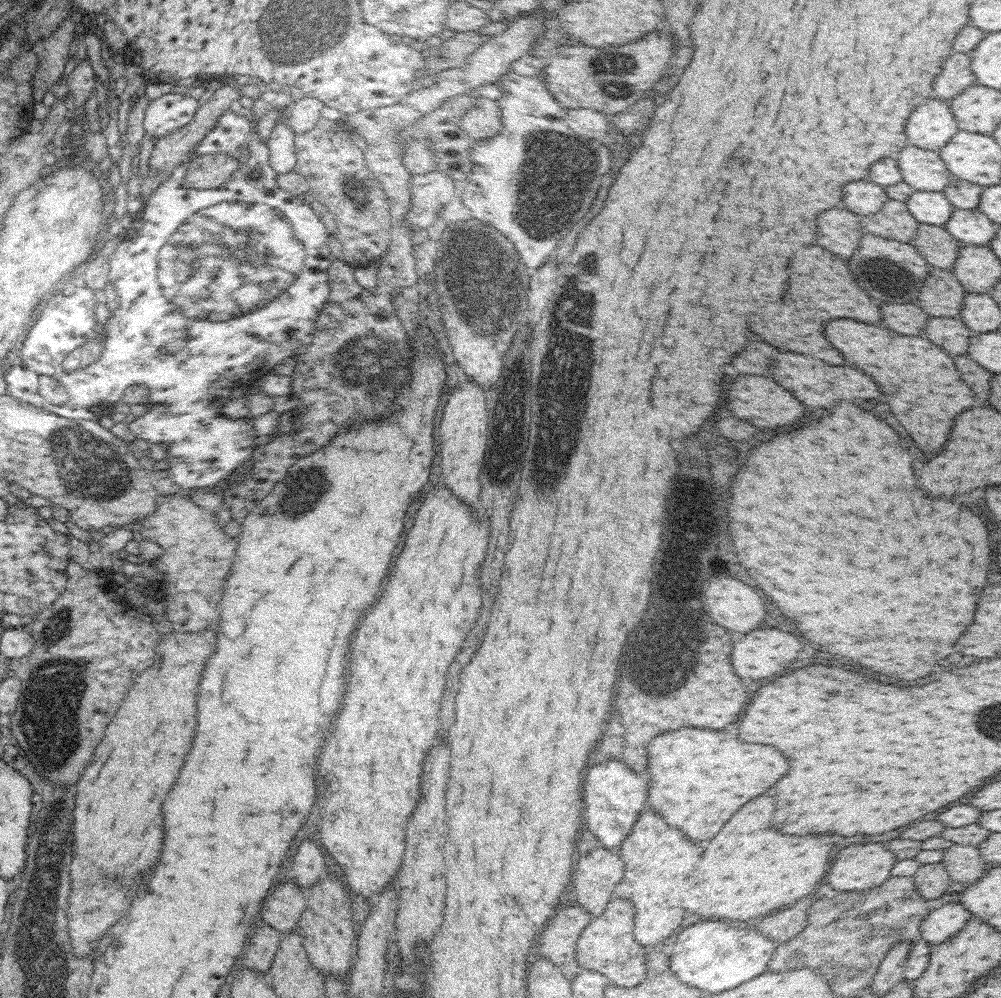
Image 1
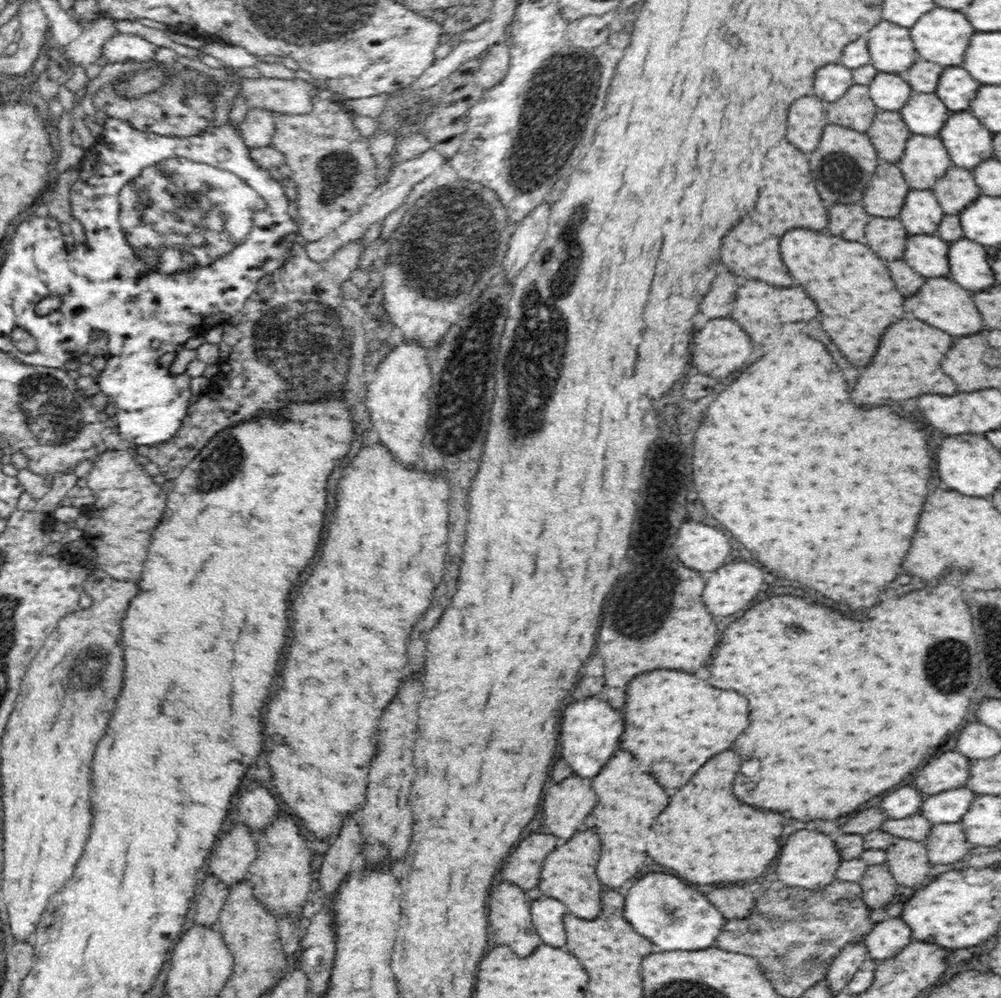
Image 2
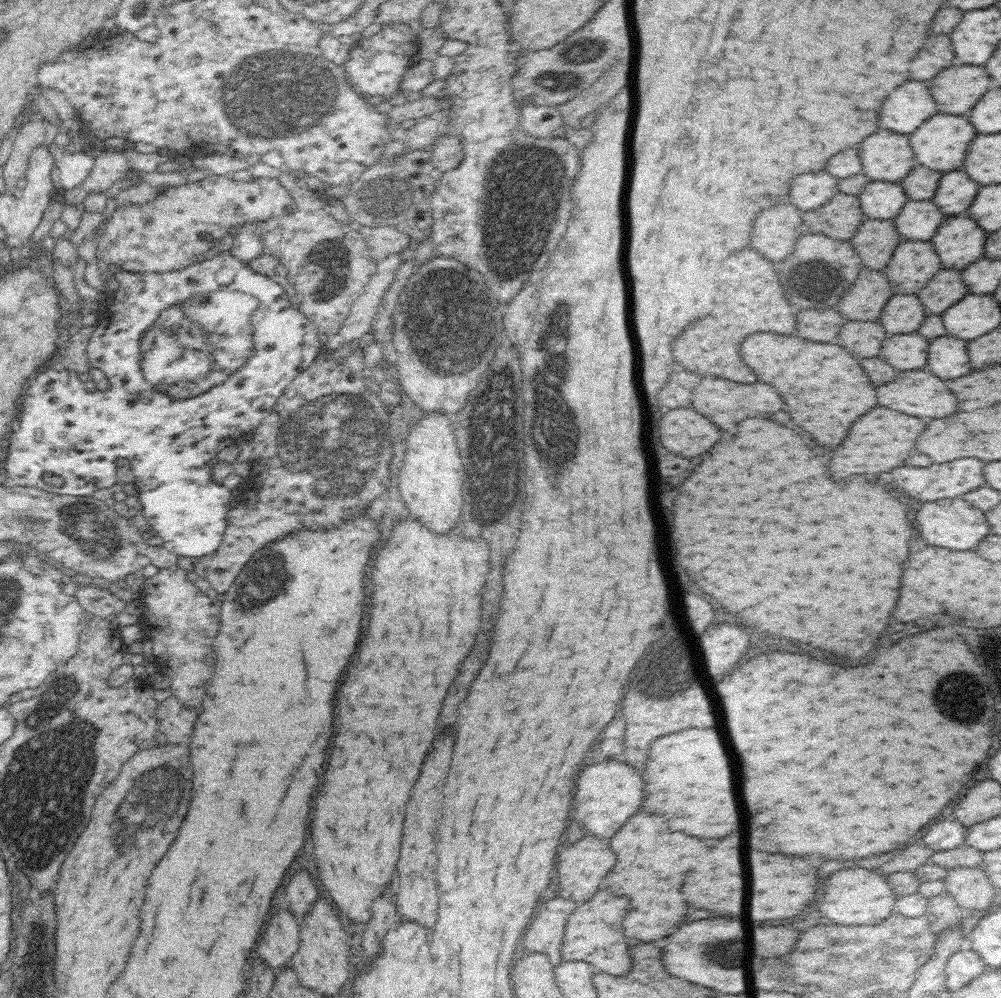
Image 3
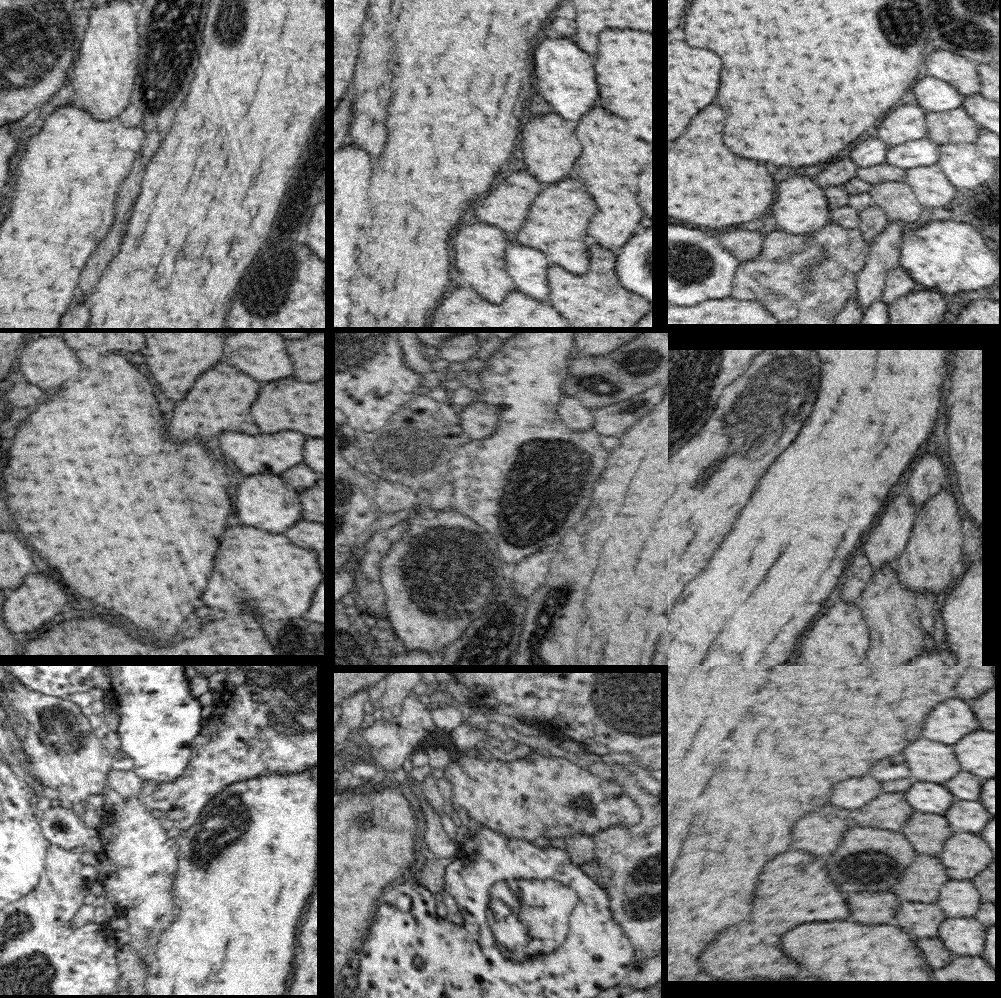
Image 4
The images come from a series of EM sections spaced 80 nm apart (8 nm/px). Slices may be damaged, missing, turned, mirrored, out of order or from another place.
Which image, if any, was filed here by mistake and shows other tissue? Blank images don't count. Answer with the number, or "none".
none

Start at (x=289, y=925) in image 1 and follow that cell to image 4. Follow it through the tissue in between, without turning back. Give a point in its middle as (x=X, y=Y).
(x=887, y=542)

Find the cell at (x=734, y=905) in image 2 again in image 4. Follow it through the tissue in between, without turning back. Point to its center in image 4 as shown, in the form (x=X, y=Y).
(x=745, y=246)

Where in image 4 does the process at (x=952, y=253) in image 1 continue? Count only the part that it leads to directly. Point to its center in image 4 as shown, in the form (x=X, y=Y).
(x=927, y=832)

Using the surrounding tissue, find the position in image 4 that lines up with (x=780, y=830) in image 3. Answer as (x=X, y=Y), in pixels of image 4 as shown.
(x=751, y=135)

